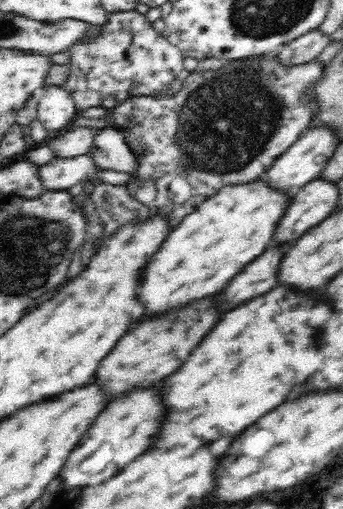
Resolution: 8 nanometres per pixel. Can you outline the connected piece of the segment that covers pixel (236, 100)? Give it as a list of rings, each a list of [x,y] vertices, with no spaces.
[[[280,48],[271,50],[269,53],[264,53],[261,55],[255,55],[234,59],[224,63],[222,68],[214,71],[206,70],[196,70],[189,74],[182,86],[182,90],[172,97],[160,97],[154,98],[151,96],[140,96],[130,99],[127,102],[120,103],[118,107],[114,108],[112,112],[110,110],[105,110],[104,108],[95,107],[82,110],[80,112],[81,116],[84,118],[106,118],[109,116],[111,118],[109,126],[119,130],[121,134],[129,142],[134,153],[138,155],[138,161],[140,161],[140,170],[138,174],[134,176],[136,184],[140,184],[142,180],[154,180],[156,184],[156,198],[153,203],[153,209],[162,212],[162,214],[170,215],[170,223],[172,226],[178,226],[179,222],[188,214],[198,207],[201,206],[202,202],[208,200],[213,194],[216,194],[223,186],[238,184],[238,182],[250,182],[263,176],[274,164],[278,158],[282,156],[294,145],[303,133],[308,129],[319,127],[320,119],[318,119],[318,114],[321,114],[321,106],[318,105],[318,97],[314,95],[314,86],[316,82],[320,82],[323,79],[327,64],[320,62],[320,60],[312,59],[310,62],[304,62],[304,64],[283,64],[282,59],[280,59]]]

